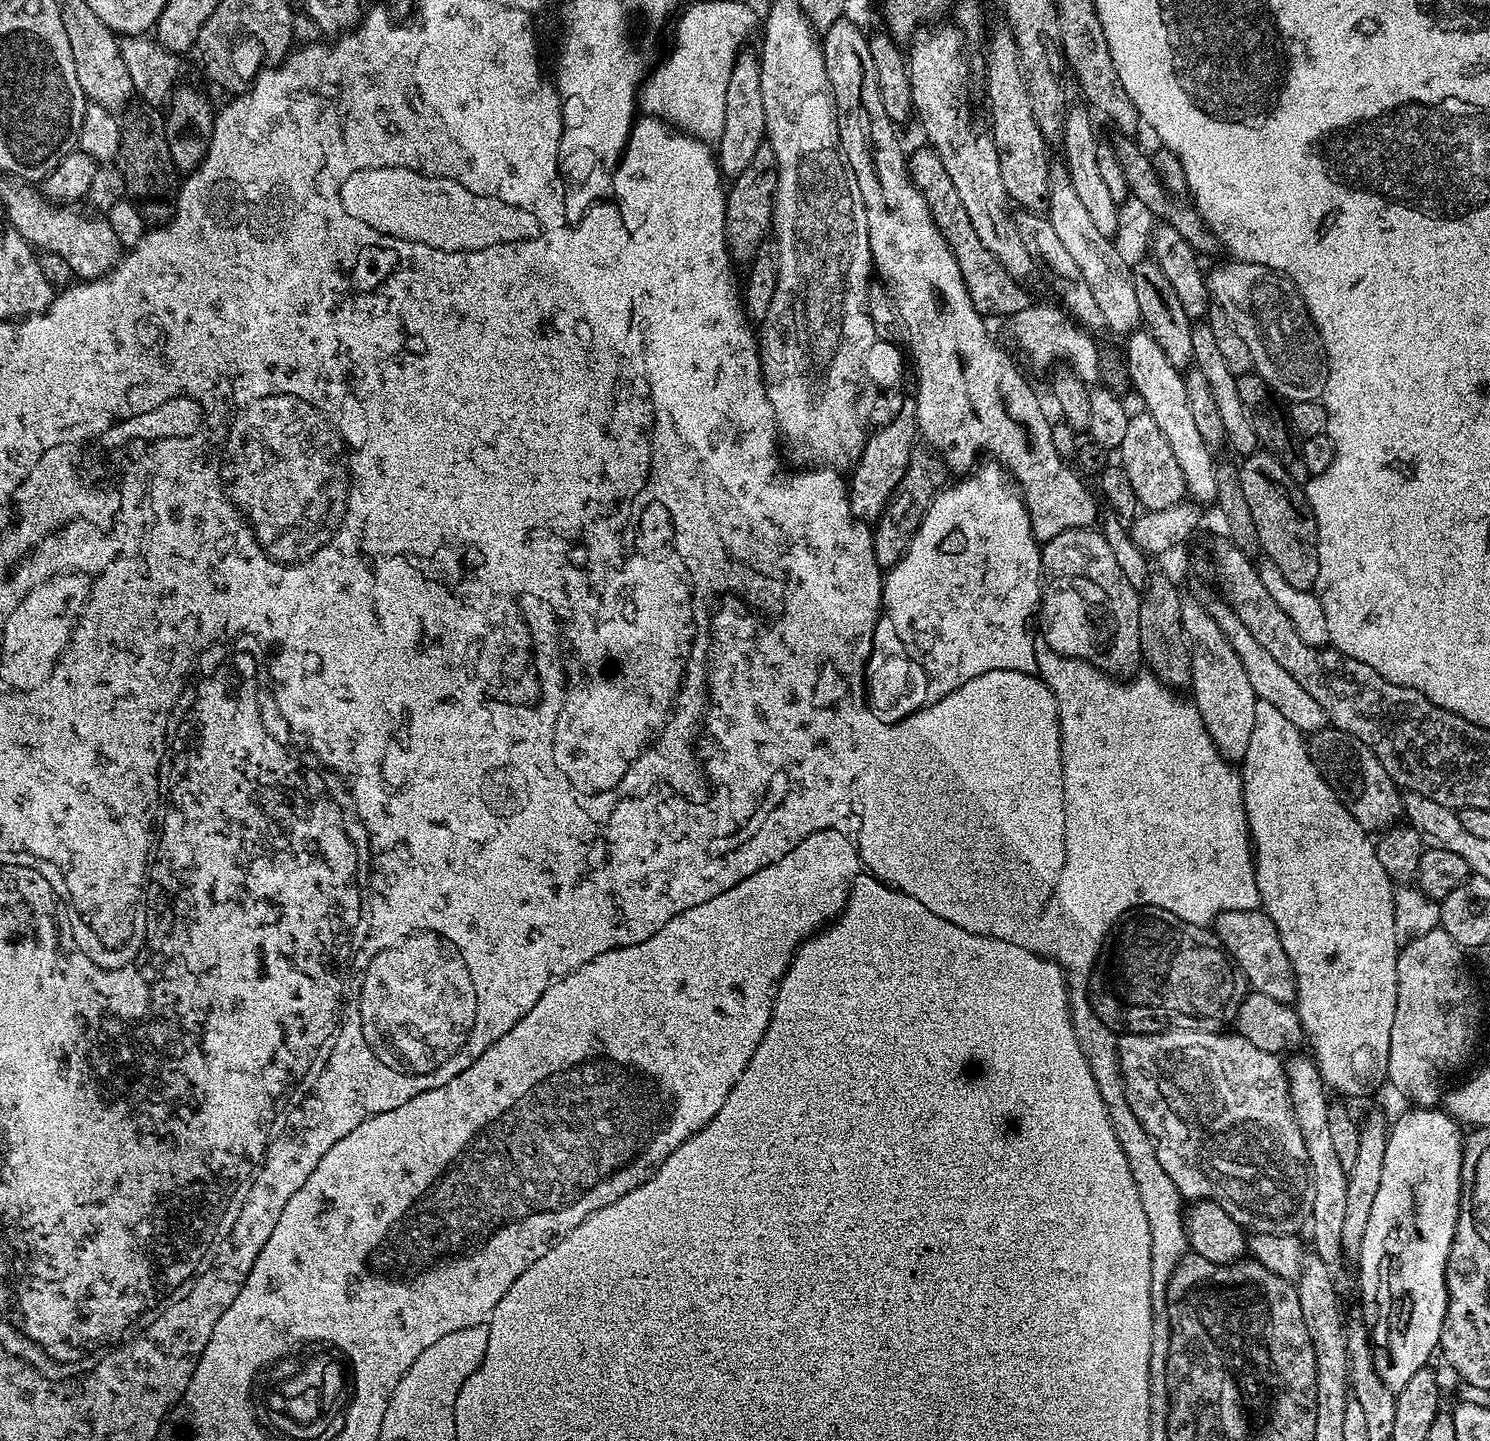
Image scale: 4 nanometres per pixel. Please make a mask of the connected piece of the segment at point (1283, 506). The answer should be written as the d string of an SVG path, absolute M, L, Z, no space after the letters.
M1257 450L1239 465L1242 489L1257 527L1263 555L1282 572L1292 586L1311 592L1318 582L1318 530L1312 507L1304 496L1303 487L1266 451Z

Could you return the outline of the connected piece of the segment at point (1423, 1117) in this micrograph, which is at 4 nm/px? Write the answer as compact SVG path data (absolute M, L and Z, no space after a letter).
M1409 1107L1409 1112L1401 1114L1391 1125L1386 1142L1386 1158L1382 1158L1382 1182L1378 1185L1378 1194L1374 1198L1370 1219L1366 1222L1366 1234L1362 1234L1362 1246L1358 1263L1360 1263L1360 1304L1364 1307L1362 1319L1364 1327L1370 1333L1372 1341L1372 1357L1374 1366L1382 1378L1382 1382L1391 1392L1398 1393L1418 1370L1422 1370L1429 1363L1428 1359L1440 1346L1442 1334L1442 1322L1446 1318L1446 1306L1448 1305L1448 1291L1446 1290L1446 1262L1450 1254L1450 1246L1454 1242L1454 1230L1460 1213L1460 1191L1462 1190L1462 1158L1464 1157L1465 1133L1461 1125L1439 1107L1421 1108Z

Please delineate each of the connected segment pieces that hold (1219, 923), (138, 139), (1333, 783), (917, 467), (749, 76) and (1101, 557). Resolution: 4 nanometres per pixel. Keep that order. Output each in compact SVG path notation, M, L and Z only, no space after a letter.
M1234 910L1221 912L1214 921L1214 931L1224 944L1228 955L1236 961L1243 979L1255 991L1274 998L1274 1002L1295 1005L1296 975L1286 950L1282 950L1282 938L1278 926L1263 910Z
M156 110L144 111L148 112L140 112L128 121L125 119L122 124L120 150L124 160L124 186L127 195L137 201L160 200L163 196L171 197L177 191L178 169L174 166L174 158L170 158L170 146L166 142L164 129L165 117L161 113L159 116Z
M1325 726L1320 731L1311 733L1306 743L1314 766L1318 766L1322 778L1334 790L1342 806L1350 810L1358 826L1362 826L1370 834L1379 834L1388 831L1399 821L1396 819L1404 816L1401 789L1397 788L1390 774L1386 774L1382 762L1378 762L1370 746L1366 746L1341 728L1331 726Z
M931 450L913 451L906 474L902 482L894 490L894 494L888 499L888 504L879 520L875 521L872 541L874 542L874 556L878 566L882 570L893 568L906 554L926 510L932 505L932 499L937 492L945 487L946 469L944 461L939 459L937 453Z
M741 51L734 62L734 70L730 76L730 86L724 88L724 105L726 118L724 130L718 141L718 163L725 177L735 178L750 166L758 146L765 143L766 110L762 106L762 74L760 58L755 51Z
M1075 528L1058 534L1041 547L1040 566L1042 583L1038 632L1042 640L1044 635L1043 643L1049 653L1069 660L1085 660L1090 666L1113 678L1131 677L1142 664L1139 646L1141 593L1122 574L1102 532L1092 528Z

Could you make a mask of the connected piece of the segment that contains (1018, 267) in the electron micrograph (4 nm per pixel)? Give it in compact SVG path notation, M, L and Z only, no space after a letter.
M940 24L937 28L928 26L917 31L910 44L912 52L910 48L907 57L907 87L912 88L916 116L924 123L924 136L928 139L925 141L938 154L938 158L942 158L942 166L946 166L946 174L950 174L950 182L954 182L954 190L958 190L962 206L966 206L966 215L970 217L970 226L974 226L974 234L978 234L982 246L986 246L986 250L1002 262L1006 274L1024 282L1032 271L1037 270L1038 264L1027 252L1018 234L1013 209L1008 209L1008 191L1002 184L1002 170L992 133L976 128L972 121L968 64L964 61L965 37L959 27L949 24Z

